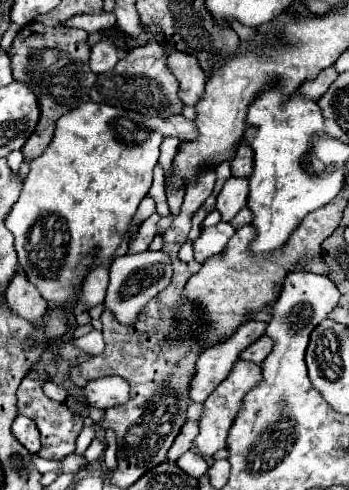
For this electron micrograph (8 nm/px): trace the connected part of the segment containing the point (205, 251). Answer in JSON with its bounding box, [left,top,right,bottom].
[192,222,236,262]

